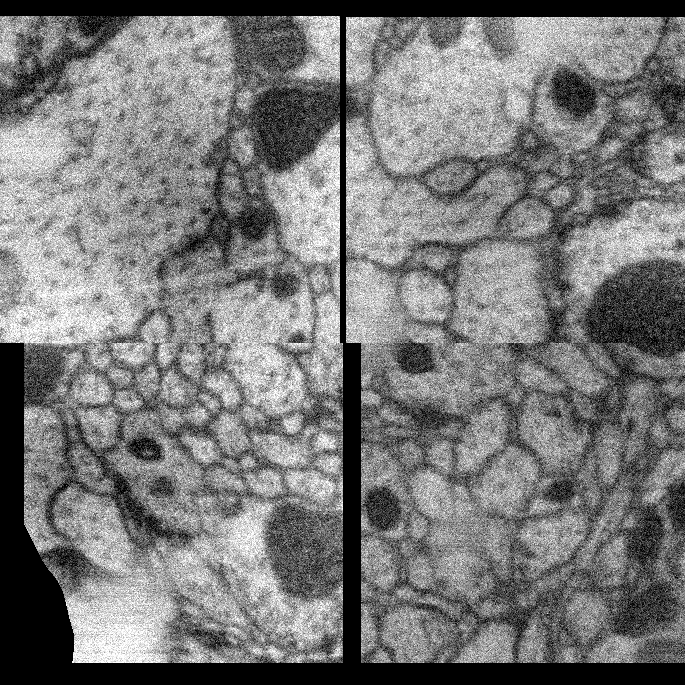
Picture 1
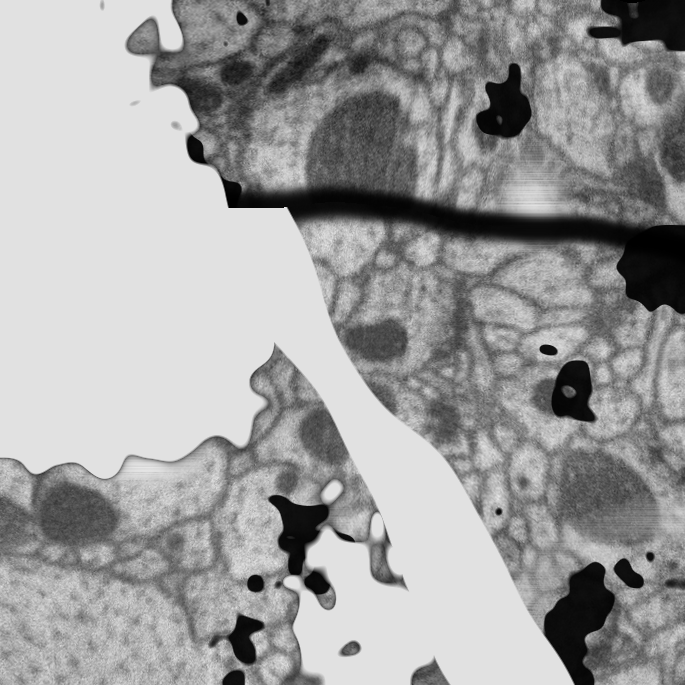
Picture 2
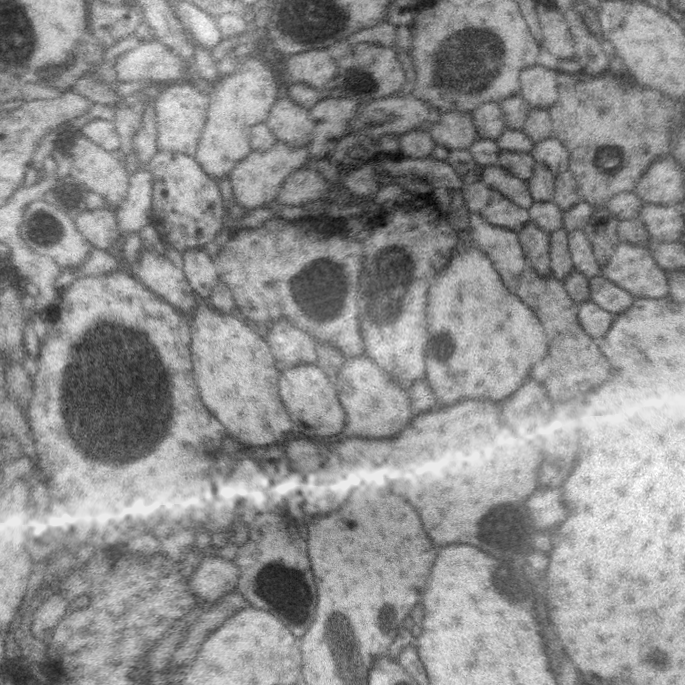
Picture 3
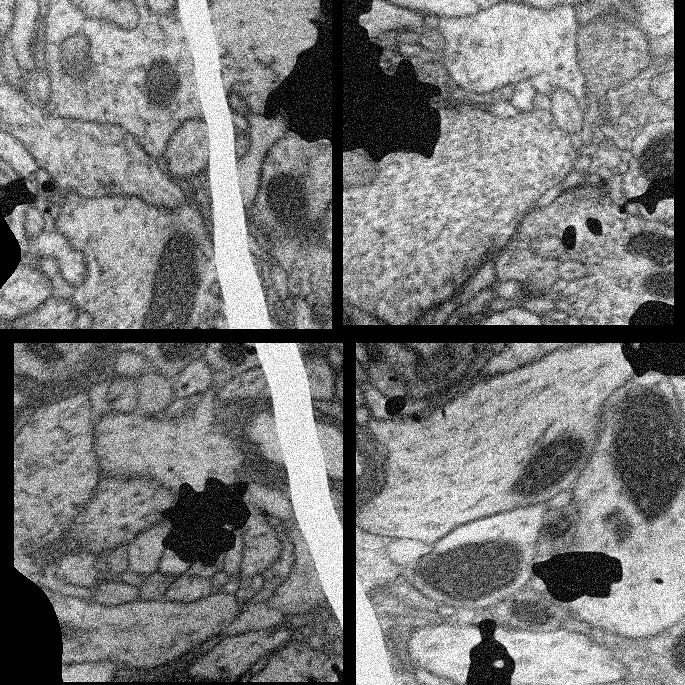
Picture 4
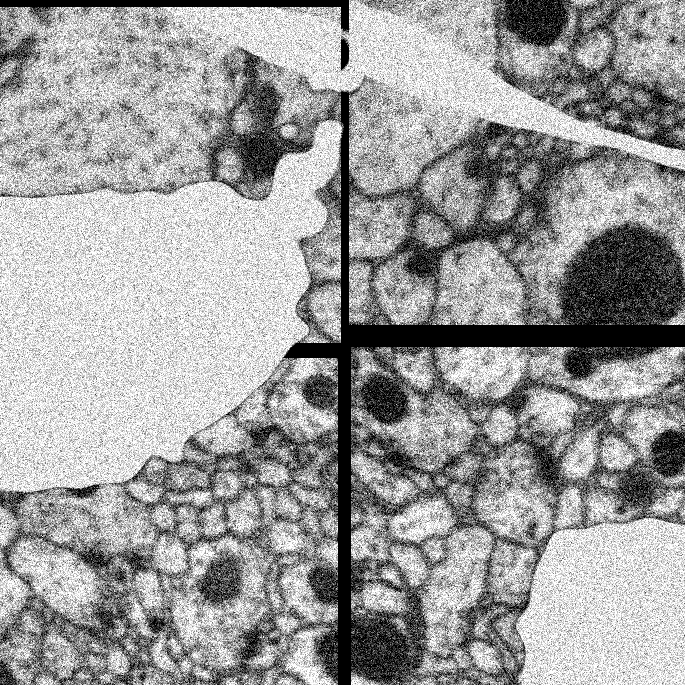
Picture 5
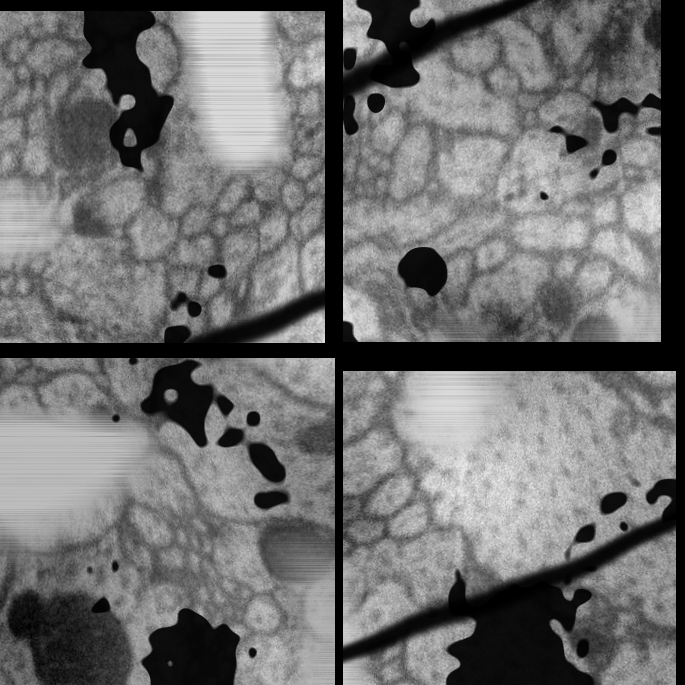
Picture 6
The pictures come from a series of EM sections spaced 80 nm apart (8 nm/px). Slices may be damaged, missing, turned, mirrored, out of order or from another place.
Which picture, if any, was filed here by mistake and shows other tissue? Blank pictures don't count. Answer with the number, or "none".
4

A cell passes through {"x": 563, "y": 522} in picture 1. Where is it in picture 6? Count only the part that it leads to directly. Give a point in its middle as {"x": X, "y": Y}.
{"x": 468, "y": 164}

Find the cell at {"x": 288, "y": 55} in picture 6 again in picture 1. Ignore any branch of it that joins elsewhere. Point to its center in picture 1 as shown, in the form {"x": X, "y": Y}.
{"x": 99, "y": 425}

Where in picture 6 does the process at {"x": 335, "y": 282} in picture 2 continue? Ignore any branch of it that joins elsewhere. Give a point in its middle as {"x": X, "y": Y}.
{"x": 73, "y": 396}

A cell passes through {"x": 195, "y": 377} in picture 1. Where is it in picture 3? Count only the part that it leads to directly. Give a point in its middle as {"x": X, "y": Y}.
{"x": 562, "y": 264}

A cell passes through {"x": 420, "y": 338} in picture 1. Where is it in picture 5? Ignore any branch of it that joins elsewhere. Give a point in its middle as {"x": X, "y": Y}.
{"x": 416, "y": 373}

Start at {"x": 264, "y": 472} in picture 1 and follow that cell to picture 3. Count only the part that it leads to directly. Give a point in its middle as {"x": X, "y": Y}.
{"x": 490, "y": 121}

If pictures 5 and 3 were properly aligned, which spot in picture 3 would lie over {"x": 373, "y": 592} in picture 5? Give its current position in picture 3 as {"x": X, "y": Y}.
{"x": 327, "y": 69}

